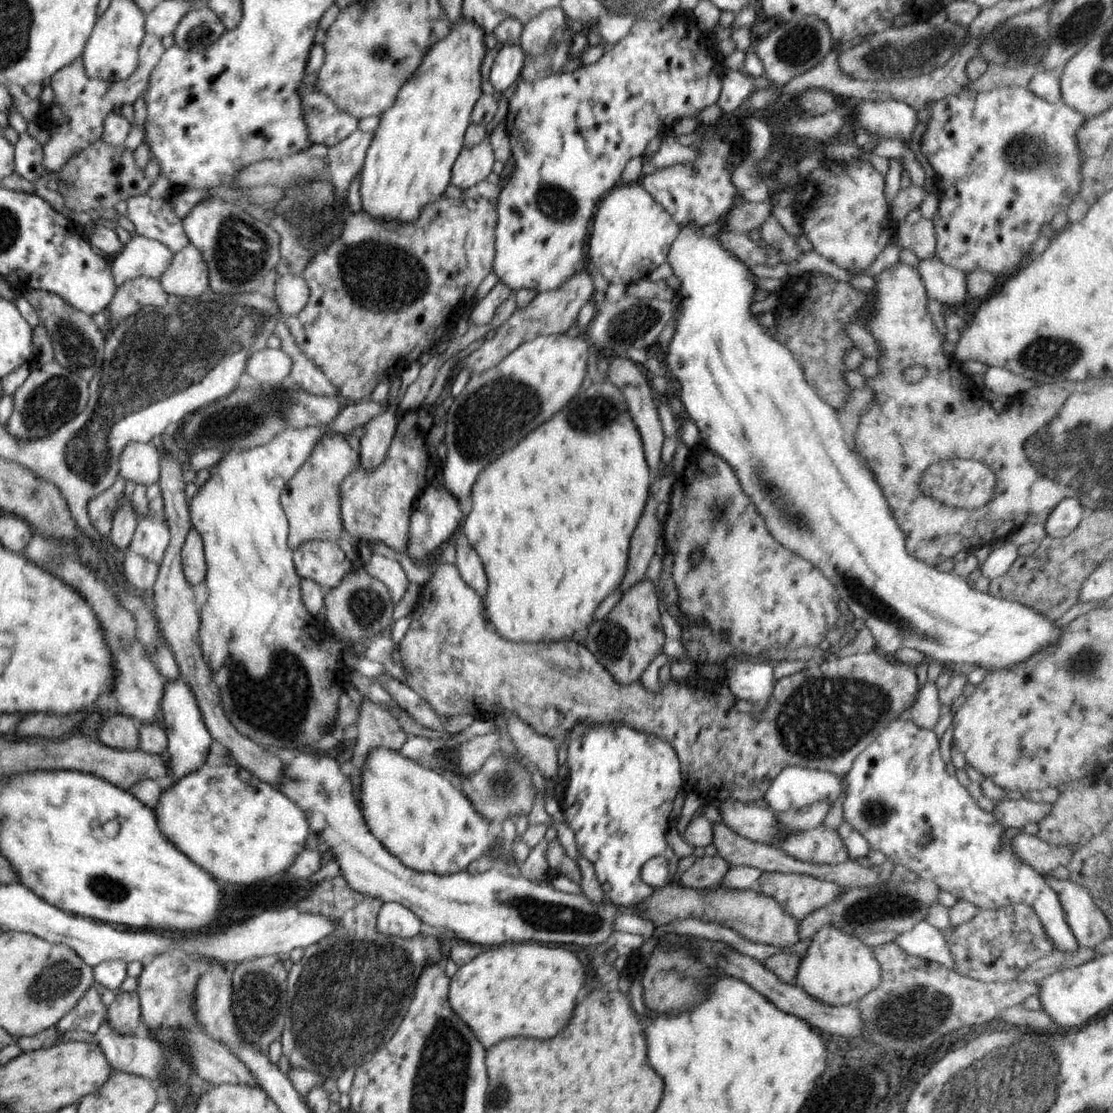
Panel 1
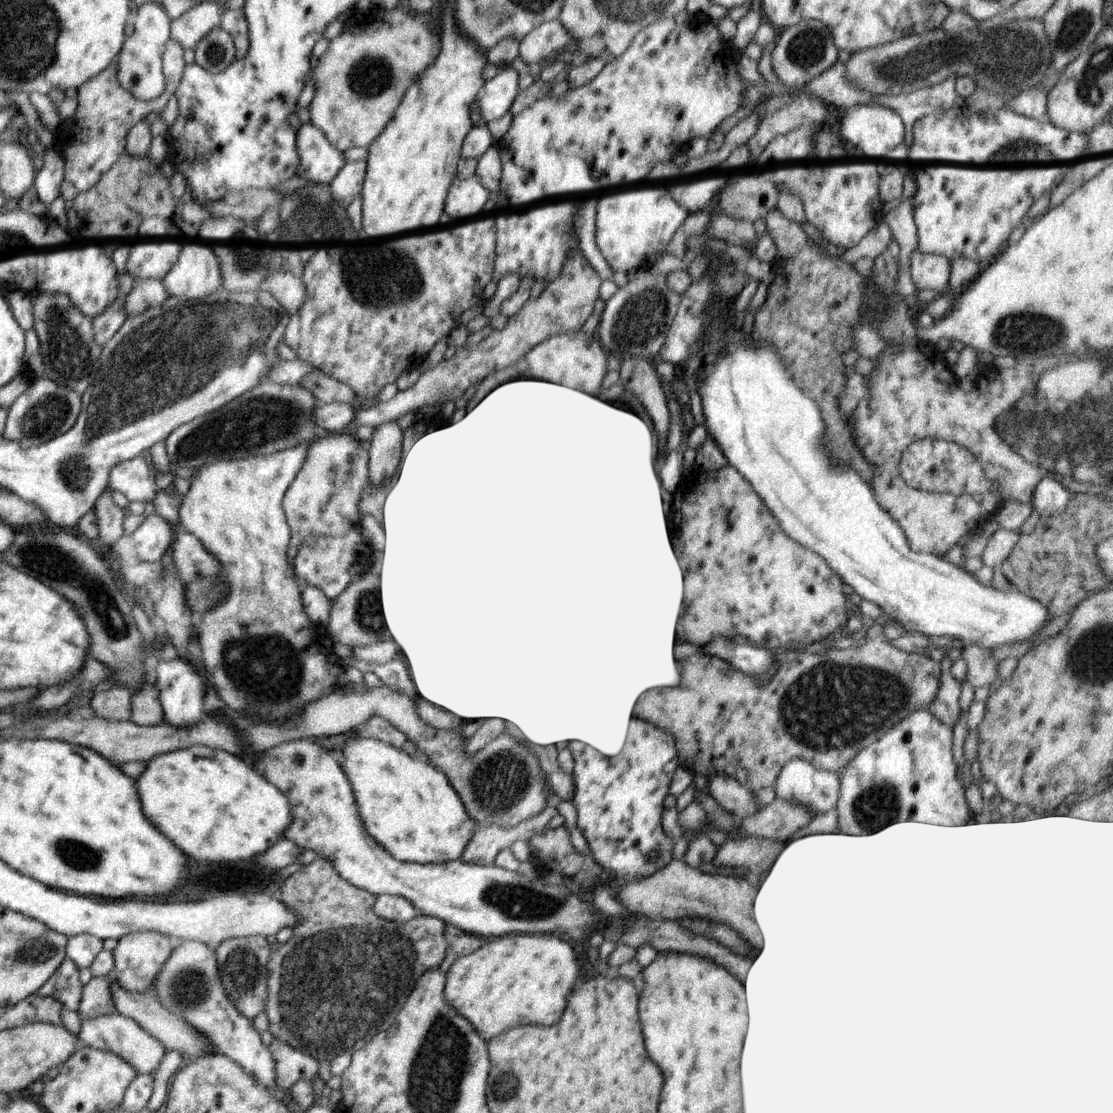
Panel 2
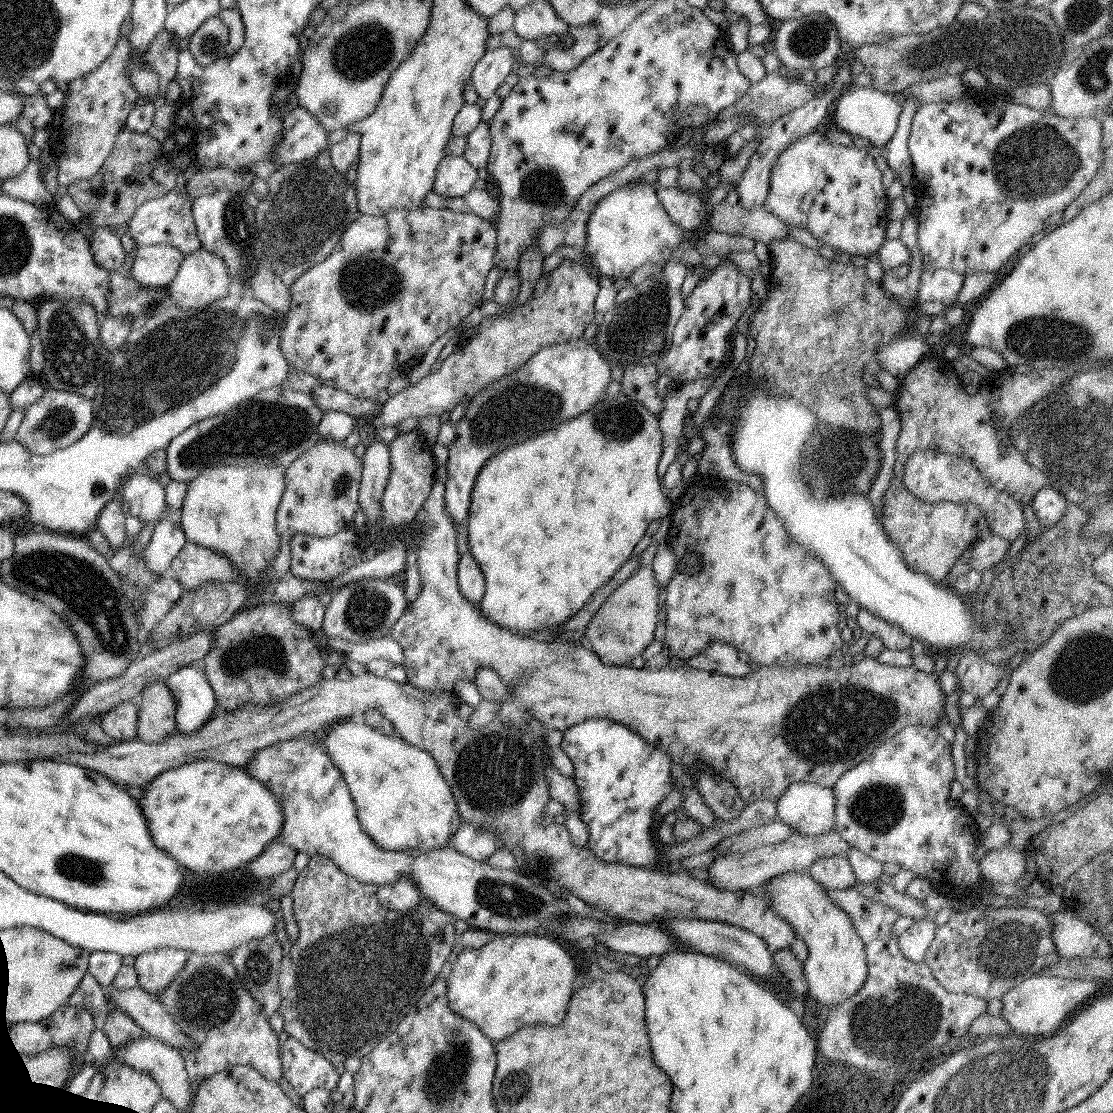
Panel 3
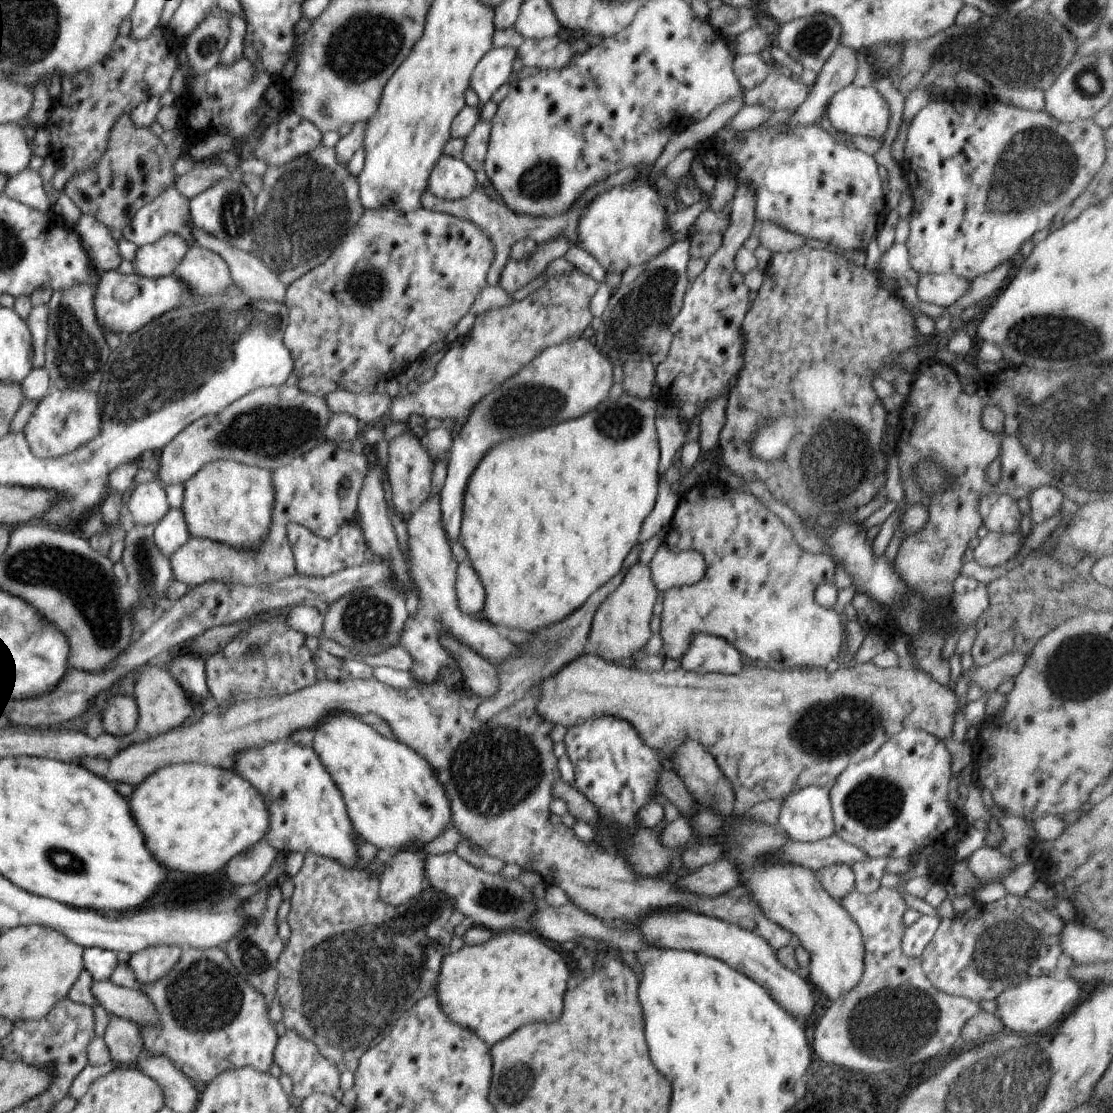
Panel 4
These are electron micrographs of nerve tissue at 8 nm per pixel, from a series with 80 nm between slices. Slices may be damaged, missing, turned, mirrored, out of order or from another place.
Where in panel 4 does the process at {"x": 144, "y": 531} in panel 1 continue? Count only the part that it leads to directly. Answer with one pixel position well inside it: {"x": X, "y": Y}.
{"x": 171, "y": 532}

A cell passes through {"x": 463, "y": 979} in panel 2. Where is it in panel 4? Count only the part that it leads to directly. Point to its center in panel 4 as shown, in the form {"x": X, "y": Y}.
{"x": 513, "y": 979}

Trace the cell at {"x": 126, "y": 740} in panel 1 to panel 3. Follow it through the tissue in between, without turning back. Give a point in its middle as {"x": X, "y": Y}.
{"x": 121, "y": 723}

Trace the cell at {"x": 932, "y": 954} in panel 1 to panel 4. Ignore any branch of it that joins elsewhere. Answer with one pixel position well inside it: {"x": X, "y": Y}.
{"x": 917, "y": 938}

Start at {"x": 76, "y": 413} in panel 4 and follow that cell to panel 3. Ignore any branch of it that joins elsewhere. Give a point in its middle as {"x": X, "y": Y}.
{"x": 60, "y": 420}

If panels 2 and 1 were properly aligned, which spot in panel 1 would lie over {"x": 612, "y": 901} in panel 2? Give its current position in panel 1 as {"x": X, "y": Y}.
{"x": 608, "y": 913}

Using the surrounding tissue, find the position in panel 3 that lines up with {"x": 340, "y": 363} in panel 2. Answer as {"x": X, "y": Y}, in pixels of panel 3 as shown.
{"x": 335, "y": 371}

